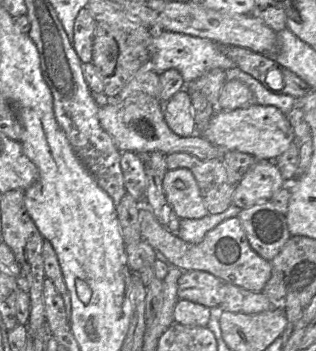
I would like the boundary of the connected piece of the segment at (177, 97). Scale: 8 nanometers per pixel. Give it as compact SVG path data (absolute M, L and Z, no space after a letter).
M187 90L178 91L164 104L164 119L178 136L190 137L197 133L192 105Z

